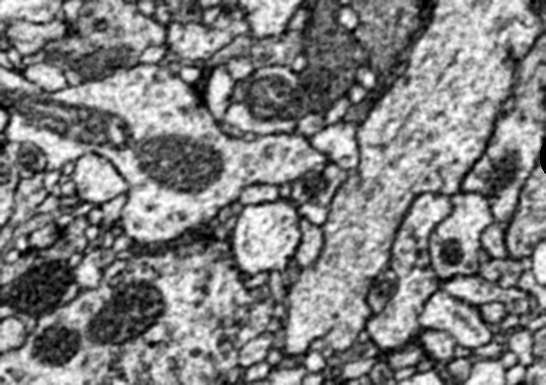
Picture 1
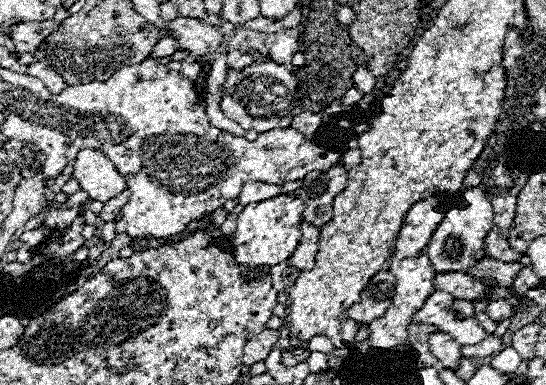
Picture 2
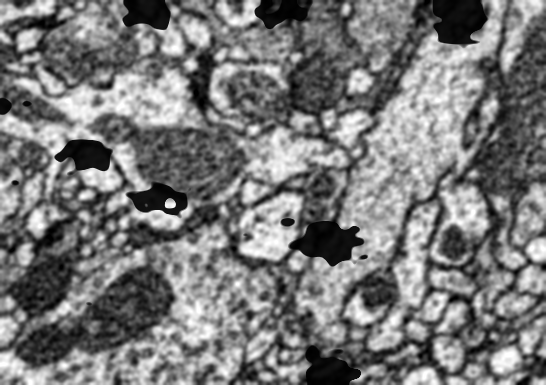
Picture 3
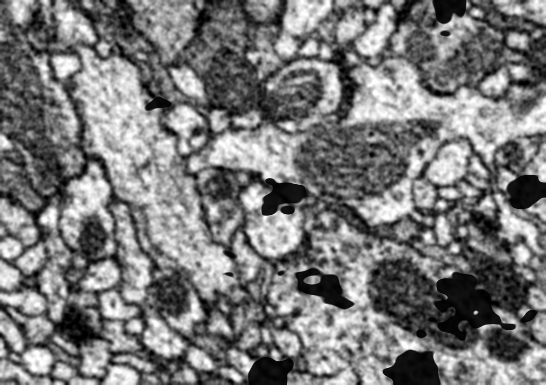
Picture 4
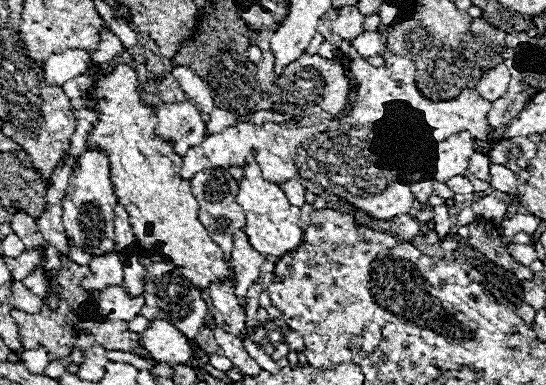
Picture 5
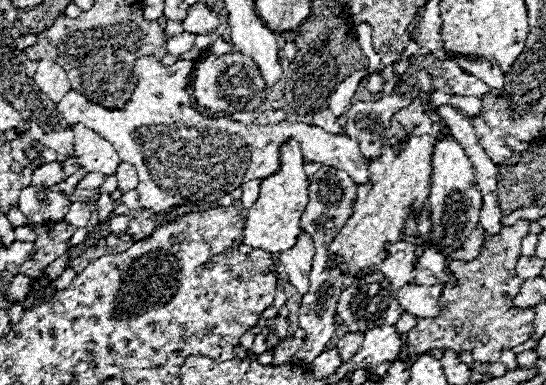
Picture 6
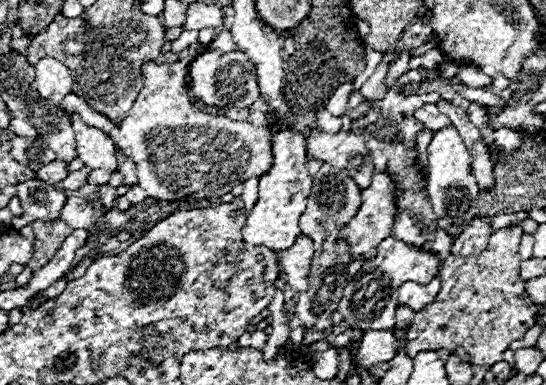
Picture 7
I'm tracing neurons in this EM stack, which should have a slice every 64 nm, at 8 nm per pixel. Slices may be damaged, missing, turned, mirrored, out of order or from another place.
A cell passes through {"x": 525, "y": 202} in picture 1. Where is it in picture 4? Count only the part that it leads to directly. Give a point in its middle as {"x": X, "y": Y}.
{"x": 21, "y": 224}

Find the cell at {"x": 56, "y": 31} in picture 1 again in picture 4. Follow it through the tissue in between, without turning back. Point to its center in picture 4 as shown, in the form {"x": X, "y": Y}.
{"x": 519, "y": 41}

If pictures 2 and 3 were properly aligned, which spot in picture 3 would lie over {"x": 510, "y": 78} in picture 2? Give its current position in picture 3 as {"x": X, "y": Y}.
{"x": 510, "y": 78}

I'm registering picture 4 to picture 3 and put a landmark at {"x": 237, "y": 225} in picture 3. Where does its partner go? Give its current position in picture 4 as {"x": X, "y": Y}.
{"x": 308, "y": 225}

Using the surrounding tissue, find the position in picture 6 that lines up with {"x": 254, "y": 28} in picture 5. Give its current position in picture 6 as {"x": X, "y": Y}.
{"x": 291, "y": 28}

